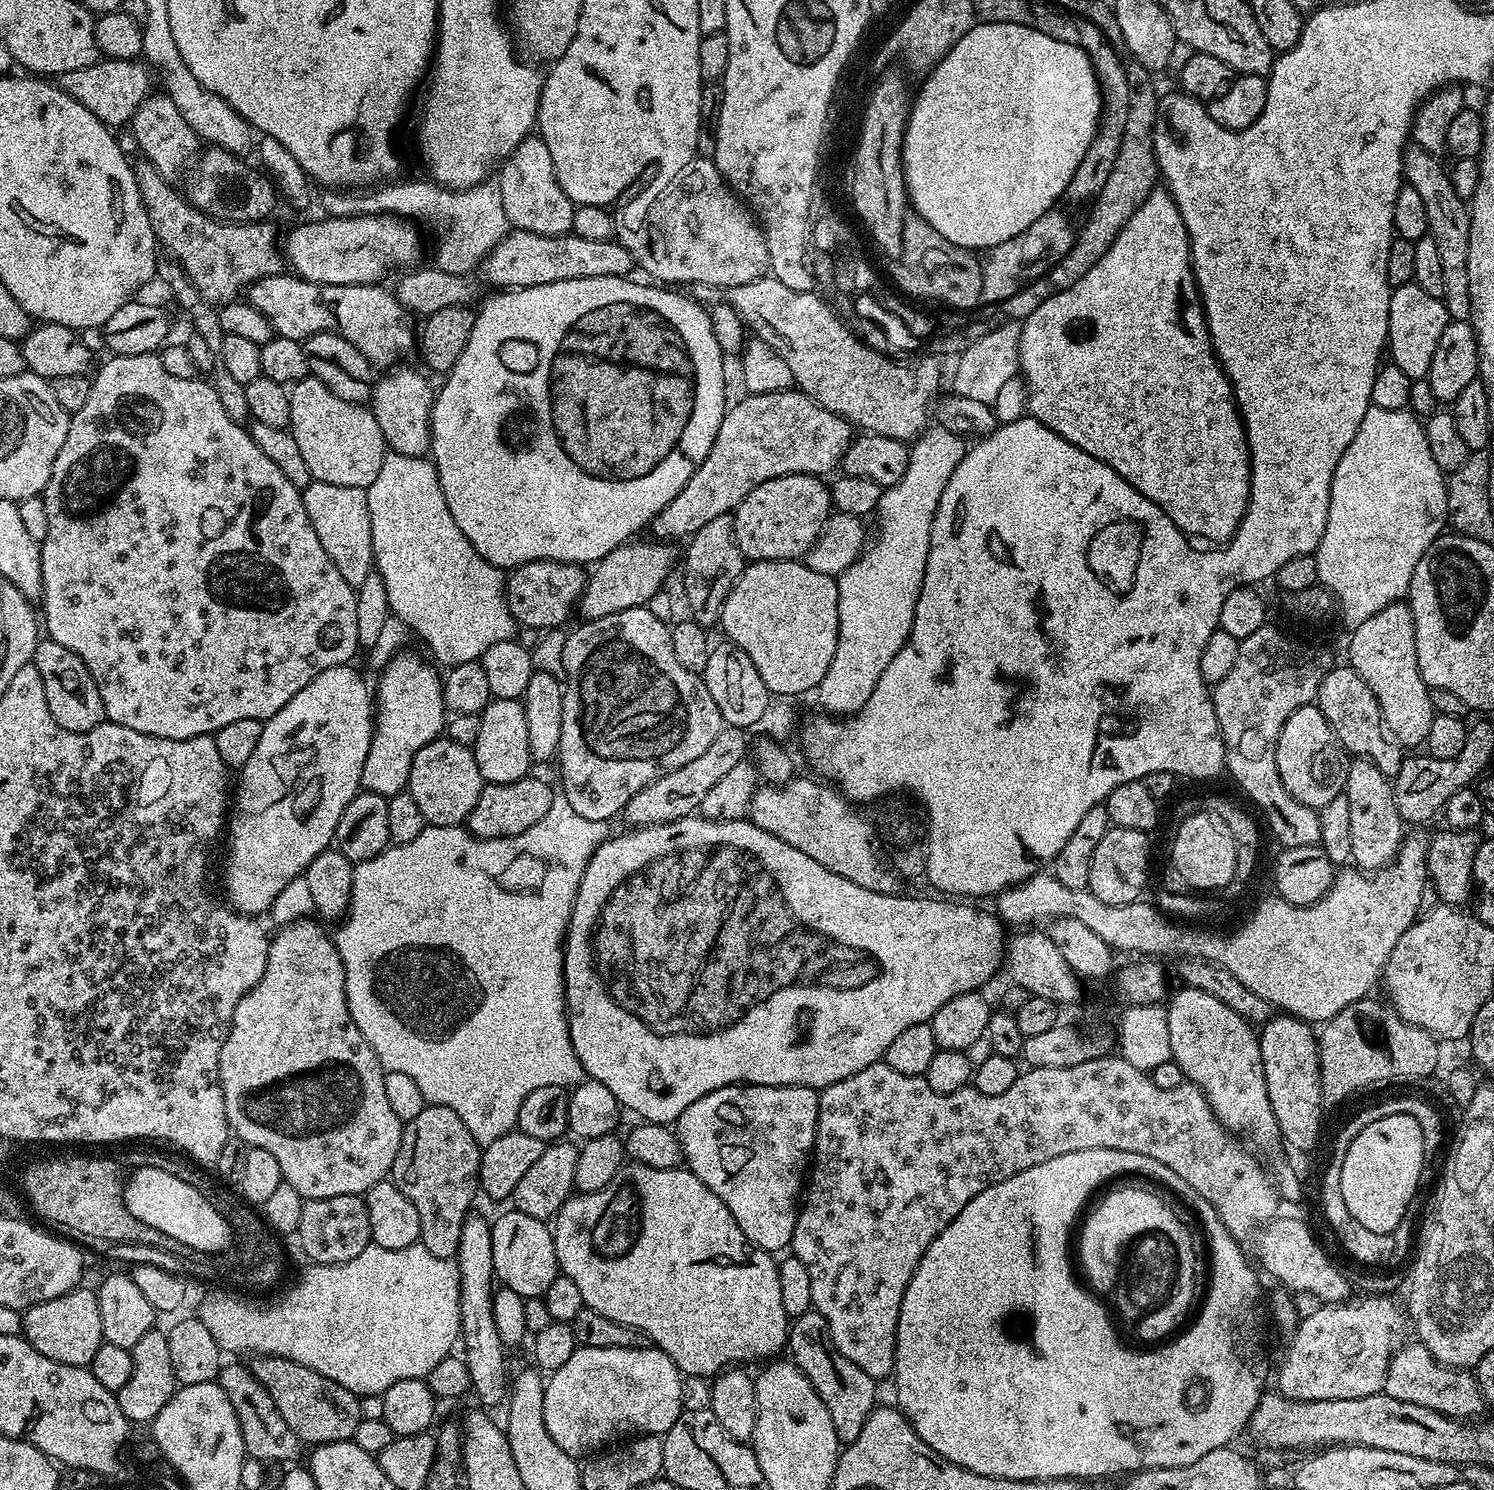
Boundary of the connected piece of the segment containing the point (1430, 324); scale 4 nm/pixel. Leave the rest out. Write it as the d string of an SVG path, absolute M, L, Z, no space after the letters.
M1415 282L1393 288L1386 345L1391 363L1396 364L1398 370L1402 370L1402 374L1409 376L1412 381L1425 379L1434 358L1434 349L1438 346L1438 338L1442 338L1442 330L1446 330L1449 319L1443 299L1434 294L1426 294L1426 290L1422 290L1422 286Z

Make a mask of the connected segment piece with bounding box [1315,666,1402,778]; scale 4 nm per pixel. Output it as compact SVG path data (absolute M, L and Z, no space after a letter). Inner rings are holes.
M1333 666L1326 678L1322 678L1322 686L1318 690L1315 703L1348 753L1353 757L1374 762L1374 766L1378 766L1378 770L1382 770L1382 774L1390 778L1396 776L1402 759L1401 745L1386 731L1384 719L1380 716L1380 707L1370 686L1362 682L1362 678L1351 666L1343 667Z

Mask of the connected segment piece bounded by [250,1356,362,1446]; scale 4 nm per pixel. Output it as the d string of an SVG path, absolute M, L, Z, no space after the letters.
M256 1356L250 1367L253 1374L266 1386L266 1394L274 1398L274 1406L278 1406L278 1414L282 1414L286 1426L294 1430L294 1434L308 1446L329 1444L351 1440L354 1430L358 1430L361 1417L361 1397L356 1396L346 1386L338 1386L330 1378L318 1374L318 1370L310 1370L290 1358L277 1356Z

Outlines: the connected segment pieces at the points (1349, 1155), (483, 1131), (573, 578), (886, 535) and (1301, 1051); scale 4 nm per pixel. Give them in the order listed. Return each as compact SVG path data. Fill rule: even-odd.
M1410 1114L1390 1115L1371 1123L1354 1138L1343 1159L1341 1186L1347 1209L1366 1229L1377 1231L1378 1234L1395 1233L1408 1212L1408 1203L1416 1196L1416 1187L1420 1184L1424 1169L1422 1126L1418 1126Z
M566 810L562 822L560 814L548 812L548 816L534 822L530 830L493 840L478 838L464 826L429 824L418 838L414 838L414 842L392 844L382 854L355 865L348 915L339 921L340 929L334 932L346 978L348 1013L350 1018L354 1018L354 1026L362 1030L362 1038L370 1042L370 1050L378 1054L378 1062L387 1071L407 1074L417 1084L418 1090L422 1090L428 1104L454 1110L458 1118L466 1122L466 1130L470 1130L482 1146L516 1128L518 1106L526 1102L526 1094L530 1094L530 1090L538 1090L538 1086L575 1086L586 1079L568 1033L568 1013L564 1006L564 937L574 898L581 895L588 874L590 858L599 844L609 839L610 828L607 823L601 828L584 828L584 818L576 820L576 816L575 810Z
M557 560L526 562L507 573L504 597L508 600L510 614L520 628L538 627L553 630L559 624L566 623L571 612L573 615L574 609L580 603L585 579L585 569L578 564Z
M932 426L927 429L911 445L908 454L908 469L902 478L902 482L898 482L894 486L883 489L880 493L880 505L877 506L874 513L876 520L876 537L871 537L870 543L861 552L860 557L850 565L840 577L836 580L838 586L838 646L834 650L834 659L830 662L830 670L826 670L826 678L822 678L818 695L820 695L820 704L825 713L831 714L837 718L847 718L862 710L862 706L866 706L866 702L870 698L870 694L874 694L874 686L878 686L878 678L882 678L882 674L886 670L886 666L890 666L890 662L894 662L894 654L898 654L898 650L902 650L902 646L908 641L908 635L912 629L914 622L914 610L918 606L918 598L922 590L922 578L926 570L926 558L930 550L930 526L934 522L934 514L938 510L938 498L942 498L942 490L946 490L946 482L950 482L950 474L954 474L954 470L958 466L958 462L962 462L966 451L965 441L958 434L954 434L950 430L939 426Z
M1276 1014L1259 1029L1259 1042L1262 1054L1262 1066L1265 1067L1266 1090L1274 1118L1280 1127L1280 1140L1300 1152L1308 1152L1320 1140L1320 1045L1313 1025L1291 1014Z

